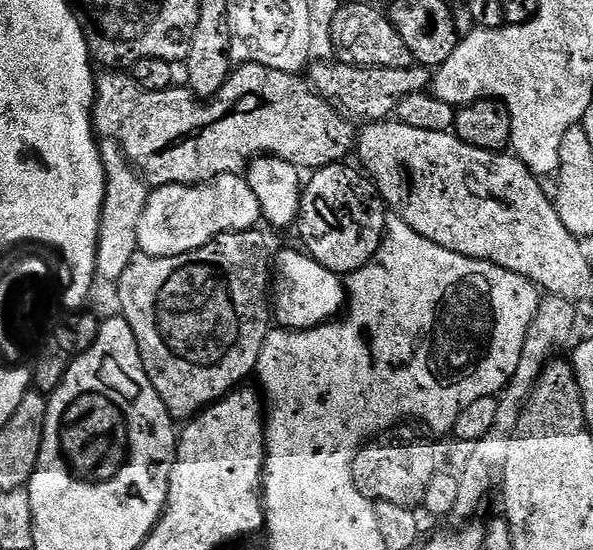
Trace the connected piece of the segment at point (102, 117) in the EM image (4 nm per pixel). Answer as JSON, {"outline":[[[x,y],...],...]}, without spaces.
{"outline":[[[241,64],[233,67],[232,75],[218,90],[218,94],[212,97],[210,102],[205,102],[197,98],[192,89],[187,86],[173,86],[161,92],[144,92],[142,86],[138,86],[132,81],[131,75],[120,70],[104,70],[96,78],[96,106],[94,109],[94,128],[101,137],[109,136],[112,140],[117,140],[124,147],[124,152],[128,155],[127,160],[134,168],[138,169],[149,185],[159,186],[163,184],[207,184],[215,176],[230,176],[240,174],[247,169],[250,161],[257,156],[277,156],[286,162],[290,162],[294,167],[301,170],[315,170],[325,168],[328,164],[343,161],[344,156],[353,155],[358,144],[358,128],[355,123],[336,105],[324,99],[310,87],[309,81],[303,75],[294,72],[283,72],[274,70],[270,66],[261,64]]]}

